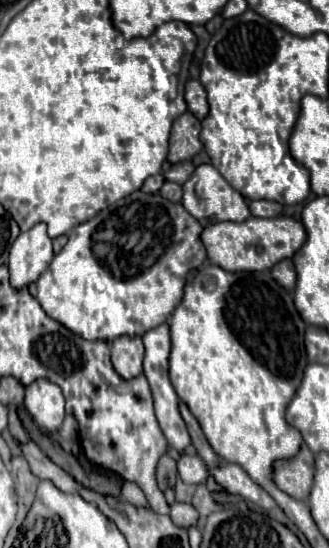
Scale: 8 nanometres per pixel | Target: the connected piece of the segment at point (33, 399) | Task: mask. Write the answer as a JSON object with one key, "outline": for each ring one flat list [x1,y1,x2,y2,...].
{"outline":[[39,378,25,386,25,408,39,428,53,434,61,428,65,416,65,398,59,386]]}

